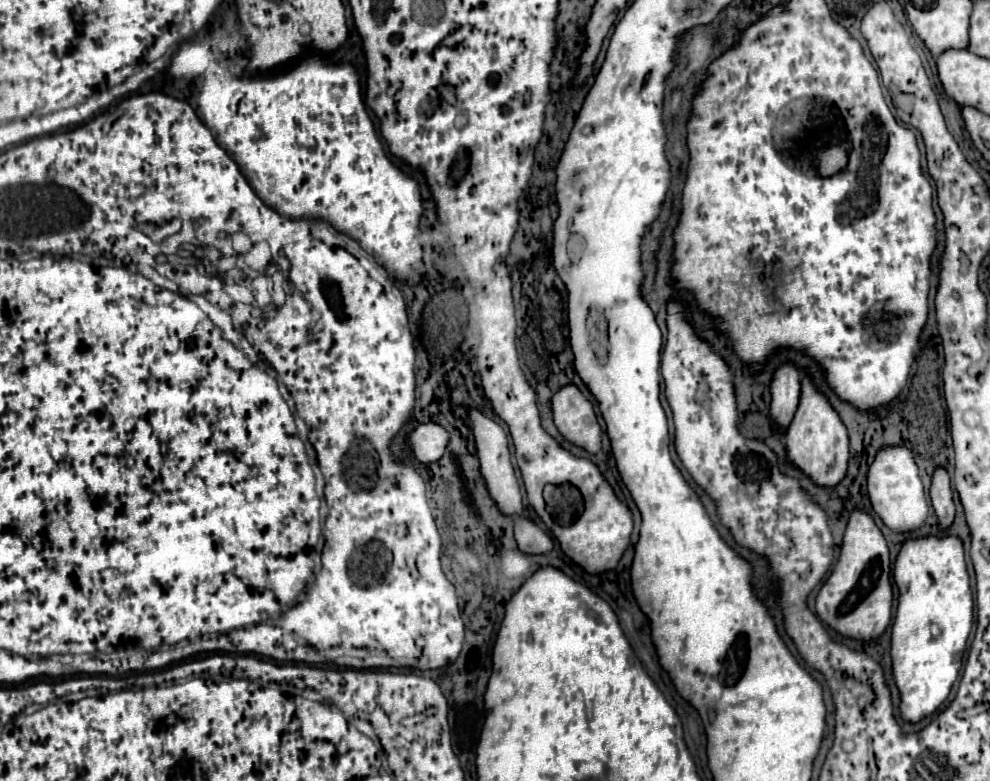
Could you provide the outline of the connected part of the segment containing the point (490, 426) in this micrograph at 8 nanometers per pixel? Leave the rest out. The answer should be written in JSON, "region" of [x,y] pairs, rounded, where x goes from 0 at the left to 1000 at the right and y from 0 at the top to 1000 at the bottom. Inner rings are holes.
{"region":[[[475,525],[477,530],[477,551],[479,551],[479,561],[481,561],[481,574],[483,574],[483,589],[485,589],[485,604],[489,607],[493,630],[497,633],[497,638],[501,640],[501,645],[505,648],[505,653],[509,653],[509,658],[525,658],[527,656],[527,635],[525,635],[525,622],[515,592],[515,579],[513,579],[513,561],[509,556],[509,551],[495,535],[491,535],[485,525]]]}

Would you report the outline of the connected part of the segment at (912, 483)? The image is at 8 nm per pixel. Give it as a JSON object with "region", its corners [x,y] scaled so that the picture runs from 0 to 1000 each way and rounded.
{"region":[[[911,569],[893,571],[885,579],[877,599],[877,633],[883,656],[887,656],[891,668],[903,681],[919,681],[931,673],[937,661],[937,645],[933,638],[933,622],[927,607],[925,586],[921,576]]]}

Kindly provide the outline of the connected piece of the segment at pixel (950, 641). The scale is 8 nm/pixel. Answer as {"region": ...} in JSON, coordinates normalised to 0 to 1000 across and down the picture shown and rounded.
{"region":[[[933,686],[915,691],[903,720],[907,778],[901,802],[901,853],[909,883],[909,914],[927,924],[949,907],[968,868],[982,807],[984,771],[968,686]]]}

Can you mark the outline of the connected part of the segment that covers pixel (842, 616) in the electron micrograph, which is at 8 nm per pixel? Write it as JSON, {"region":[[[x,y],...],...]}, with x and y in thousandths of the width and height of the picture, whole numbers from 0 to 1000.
{"region":[[[873,653],[859,658],[846,722],[824,763],[824,784],[834,802],[865,819],[887,817],[899,799],[901,750],[897,699],[883,663]]]}

